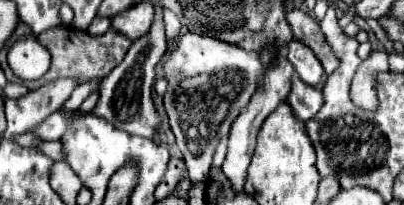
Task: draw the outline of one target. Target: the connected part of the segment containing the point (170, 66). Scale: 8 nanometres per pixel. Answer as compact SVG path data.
M197 33L181 35L175 39L175 45L177 47L169 53L169 61L165 63L165 79L169 83L163 97L165 113L177 139L177 147L187 163L189 181L199 183L207 181L219 139L229 135L231 123L257 91L263 63L257 51L245 51L237 45Z

